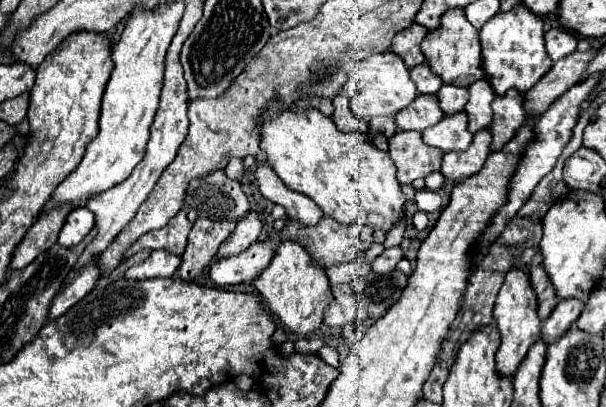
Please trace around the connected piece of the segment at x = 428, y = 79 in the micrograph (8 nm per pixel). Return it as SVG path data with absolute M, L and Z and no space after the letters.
M426 64L414 66L410 70L410 78L416 82L420 94L436 94L442 86L442 80L438 80L438 74L434 74Z

